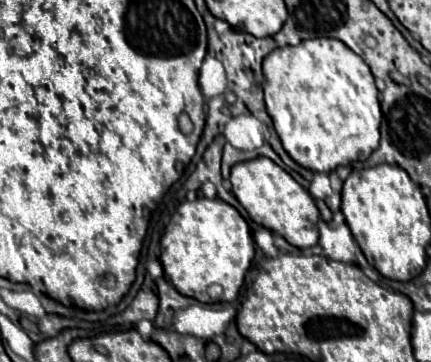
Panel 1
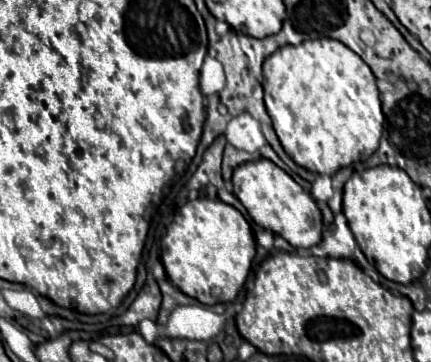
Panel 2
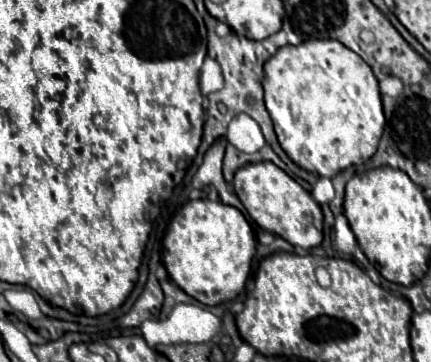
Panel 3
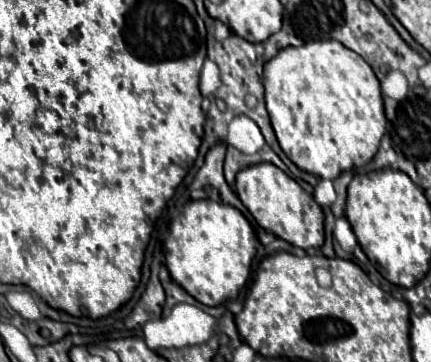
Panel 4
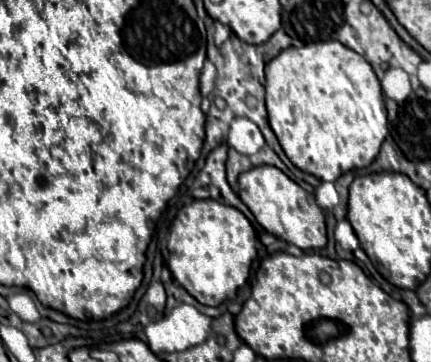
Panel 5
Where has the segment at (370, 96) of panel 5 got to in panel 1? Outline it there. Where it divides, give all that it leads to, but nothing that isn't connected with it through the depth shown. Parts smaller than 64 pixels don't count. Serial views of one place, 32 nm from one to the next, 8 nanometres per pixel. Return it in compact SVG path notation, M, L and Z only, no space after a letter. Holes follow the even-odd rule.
M312 38L302 40L296 46L276 48L264 58L264 100L274 128L280 136L284 150L294 162L314 172L332 172L336 166L346 166L350 162L364 162L376 148L380 140L380 102L378 88L368 64L352 52L344 42L336 38Z

